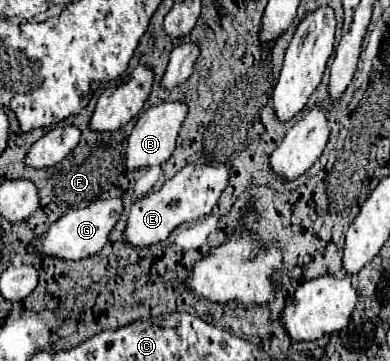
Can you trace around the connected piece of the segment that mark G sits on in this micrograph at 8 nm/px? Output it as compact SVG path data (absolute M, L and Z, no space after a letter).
M100 200L96 204L90 204L80 210L72 210L66 216L58 218L42 236L38 236L32 246L36 254L40 256L52 256L52 258L62 258L62 260L82 260L98 250L108 242L108 234L114 228L116 220L120 218L122 212L122 200Z

